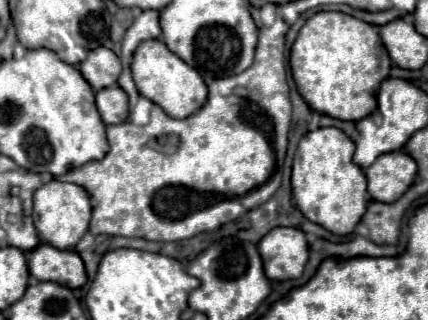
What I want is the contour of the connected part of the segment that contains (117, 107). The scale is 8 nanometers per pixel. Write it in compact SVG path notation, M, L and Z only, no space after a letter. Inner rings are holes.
M120 86L96 92L96 106L104 124L122 124L128 118L128 96Z

